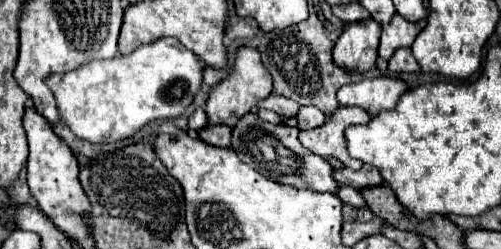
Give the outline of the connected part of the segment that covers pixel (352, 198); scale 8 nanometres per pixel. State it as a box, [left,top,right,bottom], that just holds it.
[337,184,365,208]

